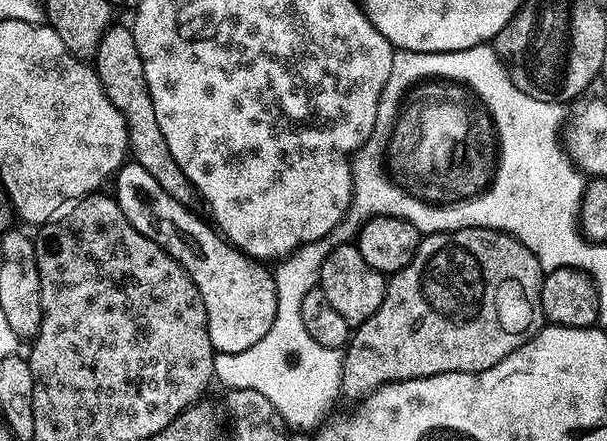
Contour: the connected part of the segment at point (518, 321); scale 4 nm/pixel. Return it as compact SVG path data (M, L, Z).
M469 227L425 236L416 249L416 257L412 257L412 261L408 261L404 269L389 276L386 296L378 312L368 317L368 321L364 321L359 327L353 328L350 341L344 348L341 394L357 400L382 386L383 383L395 383L401 379L419 379L440 373L480 373L484 369L492 369L492 365L504 361L508 353L523 347L544 326L542 302L540 301L543 278L544 272L540 261L536 261L536 257L519 239L513 239L512 236L505 235L503 231L497 231L491 227Z

